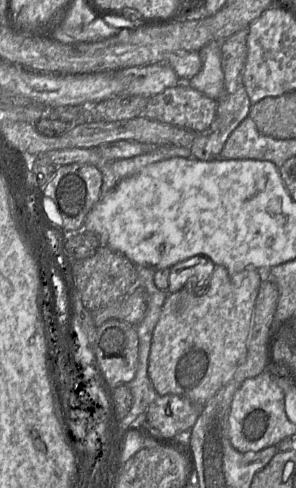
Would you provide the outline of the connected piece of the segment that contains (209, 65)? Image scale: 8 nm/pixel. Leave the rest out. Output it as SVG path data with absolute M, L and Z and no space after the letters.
M211 42L200 51L202 67L189 81L182 81L207 97L218 100L224 85L224 73L221 64L221 42Z

